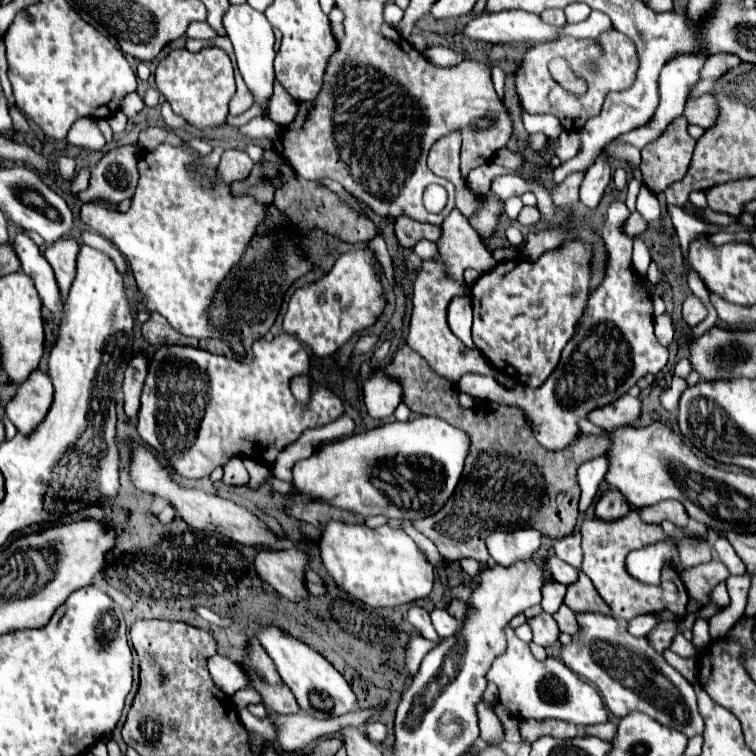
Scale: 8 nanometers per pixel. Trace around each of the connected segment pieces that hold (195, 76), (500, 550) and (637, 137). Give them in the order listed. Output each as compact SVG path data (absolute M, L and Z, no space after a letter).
M208 48L198 54L186 50L174 50L158 64L154 78L160 94L172 106L172 110L178 116L186 118L192 126L200 130L212 126L224 126L224 120L228 116L228 102L236 92L236 84L234 84L232 62L222 50Z
M534 528L514 530L514 532L492 532L486 538L486 548L490 556L500 566L510 566L522 560L530 560L530 556L540 548L542 534Z
M680 56L680 60L670 60L670 64L662 68L660 104L654 118L646 126L628 132L626 136L620 136L618 140L630 142L638 148L644 148L650 140L656 140L670 124L670 120L684 112L688 90L690 86L694 86L694 82L698 82L698 72L702 70L702 64L704 60L694 60L694 56Z

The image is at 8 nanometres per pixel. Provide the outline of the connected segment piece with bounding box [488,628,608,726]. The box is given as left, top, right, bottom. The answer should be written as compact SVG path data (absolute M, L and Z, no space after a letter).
M506 628L506 640L508 648L502 656L498 656L498 660L494 660L488 672L488 682L494 682L498 686L500 702L506 704L514 716L522 716L524 720L558 718L576 726L592 726L608 720L606 706L602 704L602 698L598 696L596 688L578 678L558 658L548 656L546 660L538 662L532 656L530 646L522 642L512 628Z

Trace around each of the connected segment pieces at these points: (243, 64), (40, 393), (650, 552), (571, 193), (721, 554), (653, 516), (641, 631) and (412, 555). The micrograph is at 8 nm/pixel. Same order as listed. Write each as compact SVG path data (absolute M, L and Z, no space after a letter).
M238 4L238 6L230 6L222 18L222 26L226 30L226 36L230 38L232 46L234 46L234 54L236 54L236 64L238 70L246 82L246 86L250 88L250 92L254 94L254 100L264 106L264 116L266 116L266 108L268 108L268 100L272 96L272 84L274 84L274 32L270 22L266 20L266 16L254 8L250 8L248 4Z
M34 370L32 376L18 386L14 398L6 404L6 416L22 436L32 434L44 420L52 404L52 394L54 388L48 374L40 370Z
M672 540L650 544L642 550L630 552L626 558L626 570L630 572L630 576L634 576L636 580L642 580L644 584L658 584L662 564L666 560L670 564L674 564L674 568L678 572L682 572L680 564L678 564L678 550L672 544Z
M573 172L552 190L552 200L558 208L570 210L578 202L578 186L582 183L583 178L583 172Z
M718 538L718 540L714 542L714 550L716 550L718 558L726 564L726 568L730 570L730 574L734 574L734 576L742 576L742 574L746 572L744 562L742 562L740 556L734 552L734 548L732 548L732 544L730 544L728 540Z
M660 502L653 506L642 509L634 508L642 520L646 522L660 524L663 520L670 520L676 526L686 526L688 524L688 512L680 502Z
M644 614L644 616L638 616L630 622L630 634L634 636L646 636L650 634L650 630L658 624L658 616L656 614Z
M330 520L320 536L320 556L334 582L372 608L410 604L432 592L435 570L426 554L404 530L390 528L388 524L368 528L366 524L342 524Z

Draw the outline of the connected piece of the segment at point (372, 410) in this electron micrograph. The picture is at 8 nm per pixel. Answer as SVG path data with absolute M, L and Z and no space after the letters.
M376 368L364 382L364 402L370 418L386 420L402 402L402 384L388 376L384 368Z

